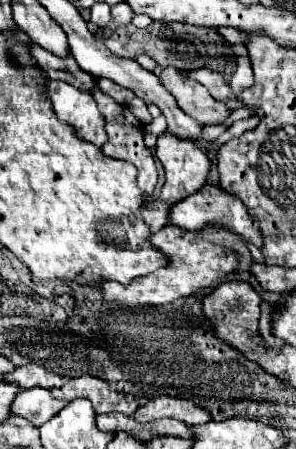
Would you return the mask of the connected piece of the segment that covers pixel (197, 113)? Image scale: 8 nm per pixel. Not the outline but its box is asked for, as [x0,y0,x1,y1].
[160,67,232,125]

